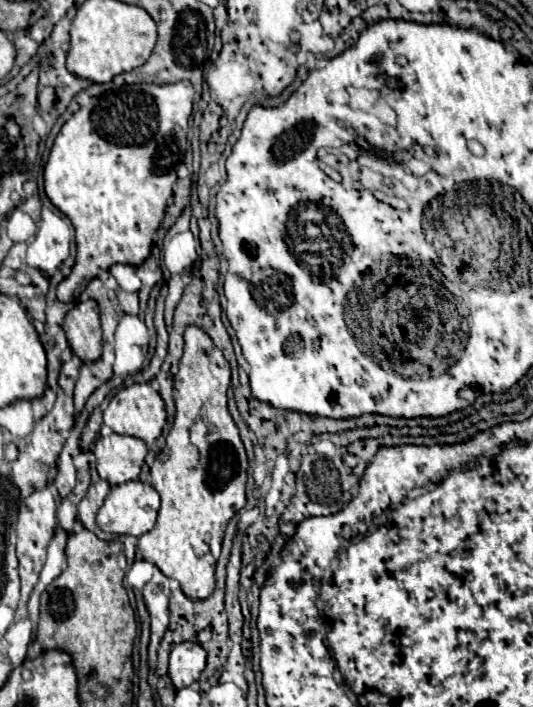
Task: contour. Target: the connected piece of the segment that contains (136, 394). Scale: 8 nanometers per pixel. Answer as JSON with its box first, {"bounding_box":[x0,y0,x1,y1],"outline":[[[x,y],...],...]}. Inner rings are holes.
{"bounding_box":[104,384,166,442],"outline":[[[132,384],[130,388],[120,390],[108,404],[104,412],[104,424],[112,428],[116,434],[128,434],[142,438],[144,442],[152,442],[162,434],[162,428],[166,424],[166,410],[164,400],[150,384]]]}

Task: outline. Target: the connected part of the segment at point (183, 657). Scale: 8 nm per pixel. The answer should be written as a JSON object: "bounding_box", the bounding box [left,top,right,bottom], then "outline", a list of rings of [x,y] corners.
{"bounding_box":[168,642,206,690],"outline":[[[182,642],[170,652],[168,676],[172,678],[172,684],[178,690],[196,682],[204,668],[206,668],[206,650],[198,642]]]}

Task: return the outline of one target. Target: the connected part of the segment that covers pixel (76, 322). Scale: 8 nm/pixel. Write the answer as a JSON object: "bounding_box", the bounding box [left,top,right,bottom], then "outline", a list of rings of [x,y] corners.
{"bounding_box":[64,300,102,362],"outline":[[[96,300],[78,302],[64,318],[64,332],[72,352],[82,362],[92,362],[102,354],[100,308]]]}

